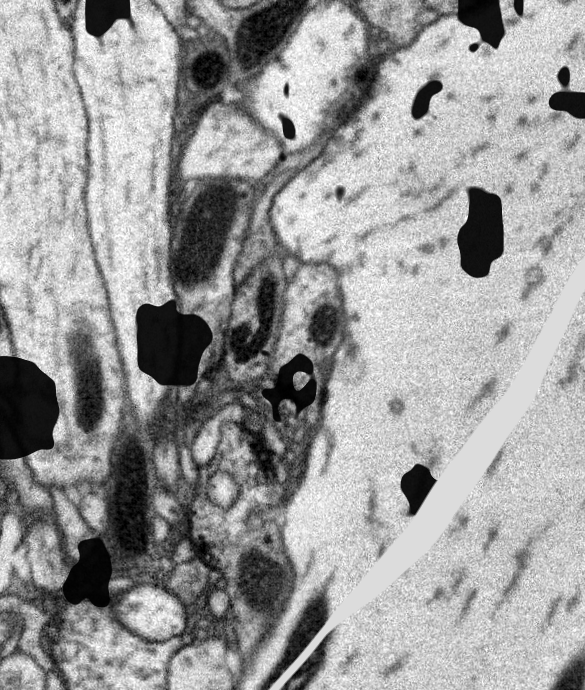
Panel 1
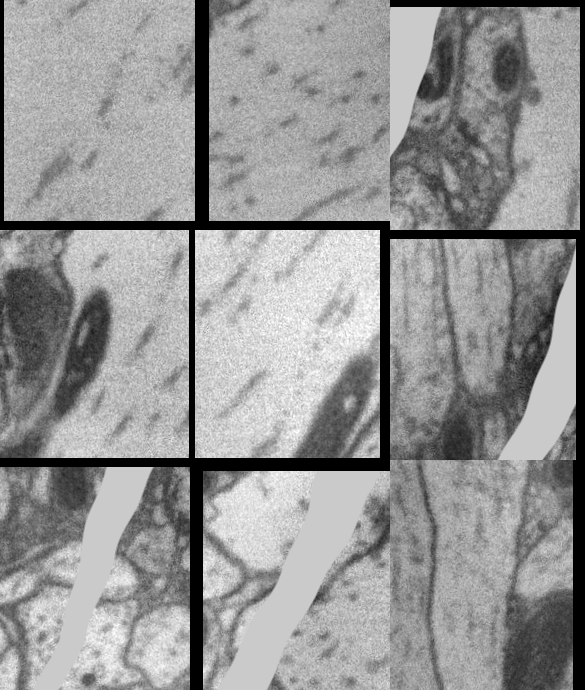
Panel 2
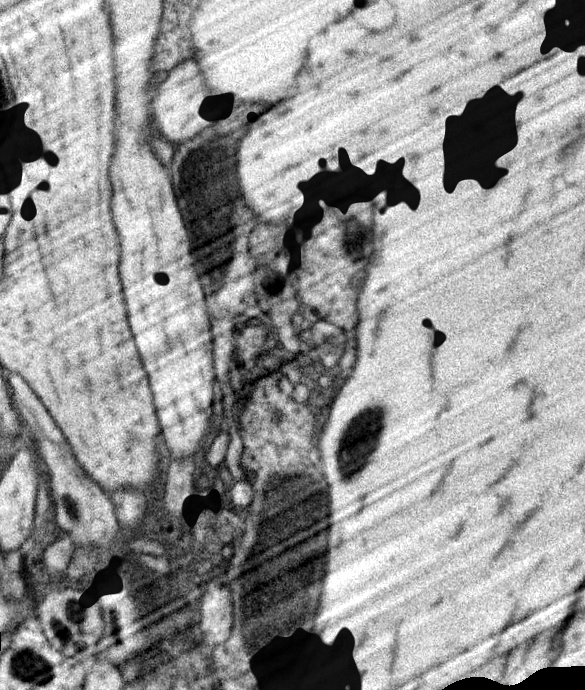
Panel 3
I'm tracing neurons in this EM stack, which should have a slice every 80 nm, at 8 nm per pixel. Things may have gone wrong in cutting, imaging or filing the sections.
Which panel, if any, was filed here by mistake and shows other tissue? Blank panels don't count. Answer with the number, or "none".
none

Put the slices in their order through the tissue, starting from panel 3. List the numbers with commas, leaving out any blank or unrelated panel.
3, 2, 1

